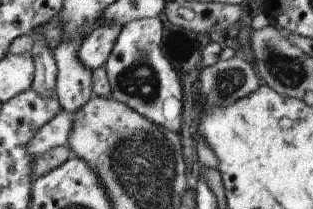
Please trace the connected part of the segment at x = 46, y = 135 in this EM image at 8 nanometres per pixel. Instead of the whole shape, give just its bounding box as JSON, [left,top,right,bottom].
[27,114,73,157]

